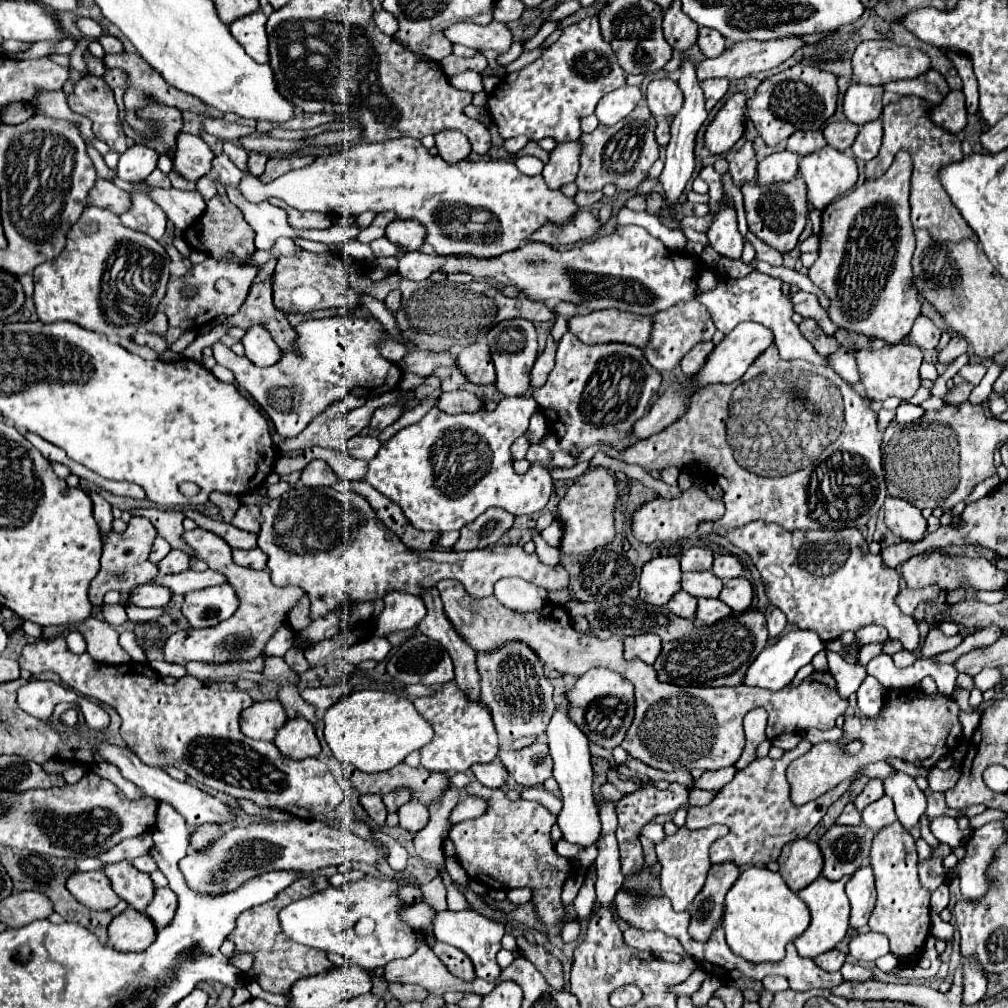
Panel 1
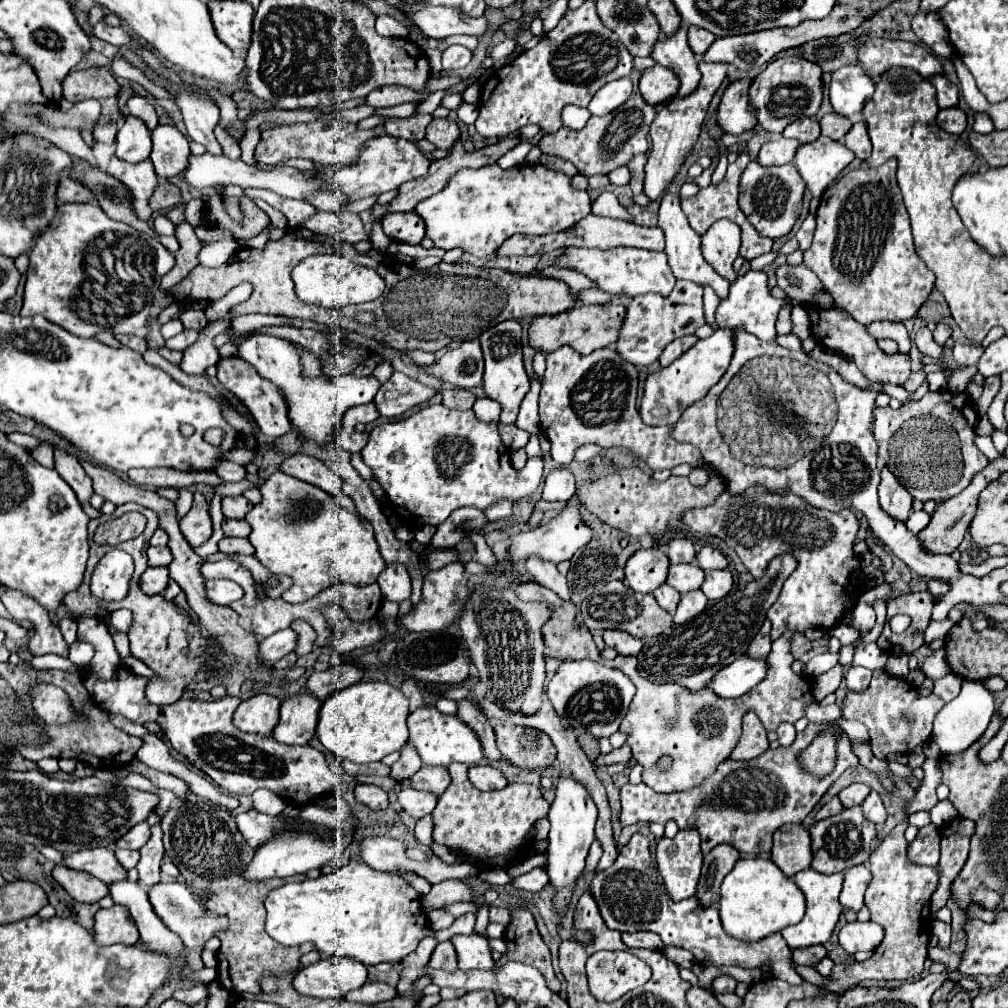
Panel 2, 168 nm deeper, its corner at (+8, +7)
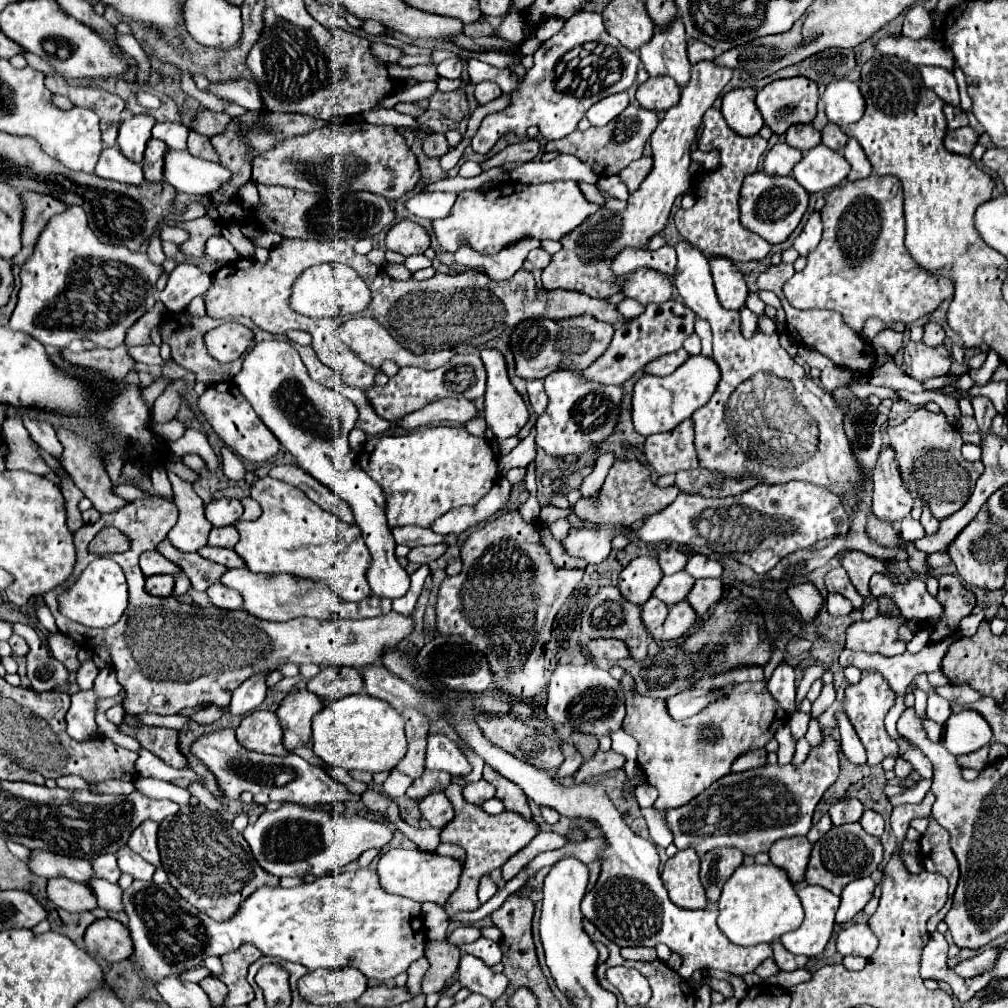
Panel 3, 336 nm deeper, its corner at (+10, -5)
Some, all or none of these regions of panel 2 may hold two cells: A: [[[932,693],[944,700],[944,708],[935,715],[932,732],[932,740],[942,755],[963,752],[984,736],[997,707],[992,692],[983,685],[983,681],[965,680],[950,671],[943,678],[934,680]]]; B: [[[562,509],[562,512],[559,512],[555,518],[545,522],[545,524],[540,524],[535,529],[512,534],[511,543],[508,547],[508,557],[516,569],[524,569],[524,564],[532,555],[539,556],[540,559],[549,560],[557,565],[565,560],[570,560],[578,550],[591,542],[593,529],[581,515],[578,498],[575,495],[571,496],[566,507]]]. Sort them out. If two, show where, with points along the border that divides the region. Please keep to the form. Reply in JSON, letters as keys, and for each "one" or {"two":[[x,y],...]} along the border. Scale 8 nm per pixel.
{"A":{"two":[[962,679],[957,695],[944,703]]},"B":"one"}

